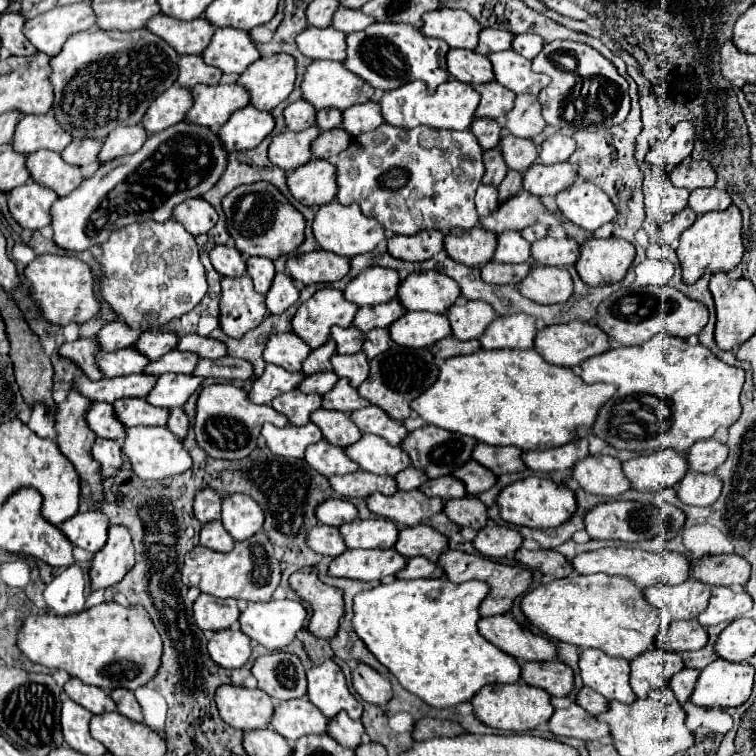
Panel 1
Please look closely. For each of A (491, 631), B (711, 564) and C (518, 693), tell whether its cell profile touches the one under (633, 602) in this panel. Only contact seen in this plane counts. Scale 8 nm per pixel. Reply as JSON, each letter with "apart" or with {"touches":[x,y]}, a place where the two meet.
{"A":{"touches":[548,637]},"B":"apart","C":"apart"}

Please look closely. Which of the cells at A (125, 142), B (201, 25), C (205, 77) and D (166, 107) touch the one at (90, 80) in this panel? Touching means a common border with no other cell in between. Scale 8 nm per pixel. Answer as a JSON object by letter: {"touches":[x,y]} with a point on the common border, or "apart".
{"A":{"touches":[120,125]},"B":{"touches":[163,39]},"C":{"touches":[177,68]},"D":{"touches":[155,99]}}

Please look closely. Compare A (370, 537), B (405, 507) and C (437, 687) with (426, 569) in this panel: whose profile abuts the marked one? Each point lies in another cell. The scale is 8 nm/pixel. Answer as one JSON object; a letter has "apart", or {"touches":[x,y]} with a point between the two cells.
{"A":"apart","B":"apart","C":{"touches":[422,578]}}

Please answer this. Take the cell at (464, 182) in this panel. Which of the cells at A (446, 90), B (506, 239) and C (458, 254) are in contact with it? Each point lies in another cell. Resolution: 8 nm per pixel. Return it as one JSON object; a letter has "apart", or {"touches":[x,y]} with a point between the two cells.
{"A":{"touches":[426,125]},"B":"apart","C":{"touches":[462,228]}}

